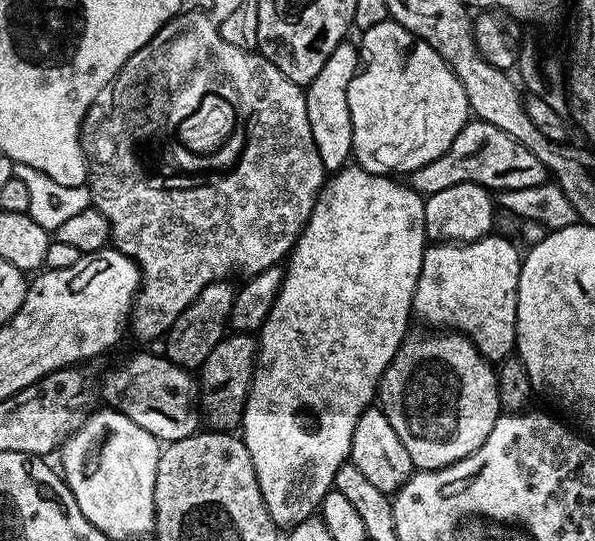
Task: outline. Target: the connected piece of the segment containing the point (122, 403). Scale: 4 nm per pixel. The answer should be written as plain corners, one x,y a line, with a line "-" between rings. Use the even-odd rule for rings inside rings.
136,352
124,368
112,368
104,376
104,400
103,403
110,408
117,408
130,422
138,422
146,434
154,434
154,438
161,442
181,440
187,436
193,436
201,431
202,416
197,408
198,384
193,373
187,368
181,368
179,364
170,362
167,356
152,352

